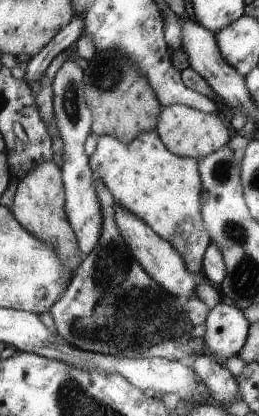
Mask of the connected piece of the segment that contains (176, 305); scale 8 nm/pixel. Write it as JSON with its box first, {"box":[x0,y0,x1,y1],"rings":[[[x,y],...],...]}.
{"box":[48,180,207,364],"rings":[[[95,180],[95,188],[103,207],[103,230],[96,247],[90,254],[82,257],[81,265],[64,290],[63,298],[55,302],[48,311],[55,321],[57,332],[80,349],[123,358],[164,358],[188,364],[192,355],[206,354],[207,347],[203,338],[194,338],[190,332],[192,323],[188,322],[183,308],[189,297],[169,294],[143,271],[113,222],[114,208],[118,204],[114,196],[100,180]]]}

